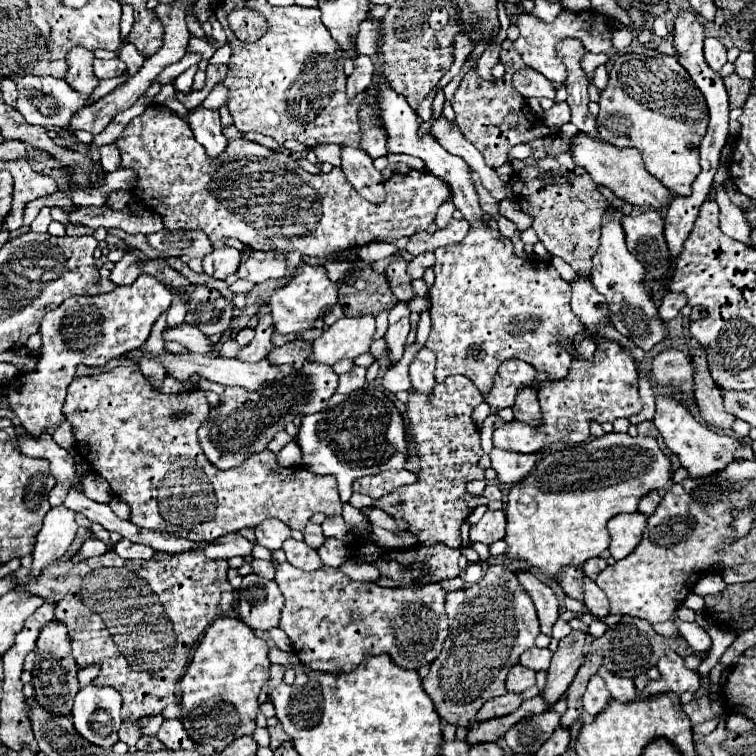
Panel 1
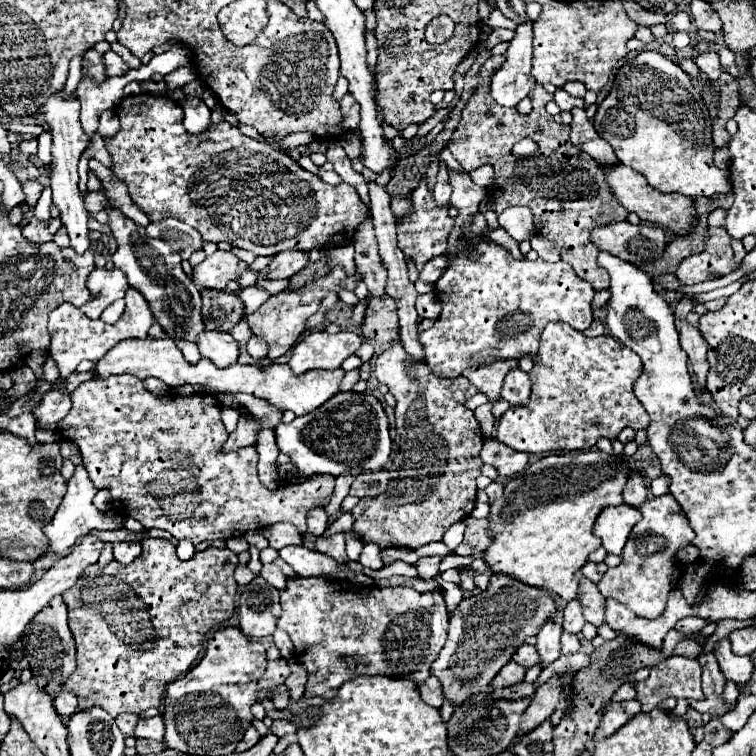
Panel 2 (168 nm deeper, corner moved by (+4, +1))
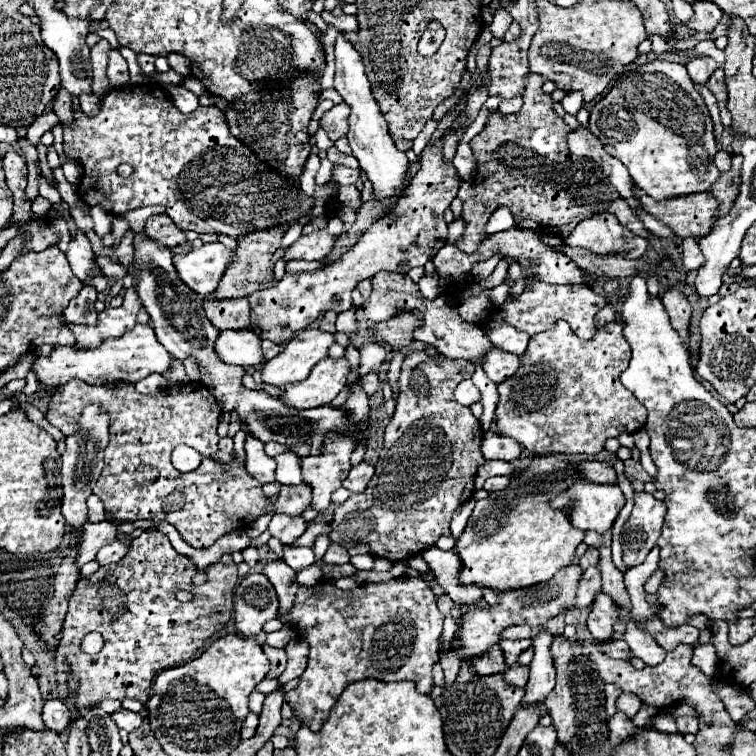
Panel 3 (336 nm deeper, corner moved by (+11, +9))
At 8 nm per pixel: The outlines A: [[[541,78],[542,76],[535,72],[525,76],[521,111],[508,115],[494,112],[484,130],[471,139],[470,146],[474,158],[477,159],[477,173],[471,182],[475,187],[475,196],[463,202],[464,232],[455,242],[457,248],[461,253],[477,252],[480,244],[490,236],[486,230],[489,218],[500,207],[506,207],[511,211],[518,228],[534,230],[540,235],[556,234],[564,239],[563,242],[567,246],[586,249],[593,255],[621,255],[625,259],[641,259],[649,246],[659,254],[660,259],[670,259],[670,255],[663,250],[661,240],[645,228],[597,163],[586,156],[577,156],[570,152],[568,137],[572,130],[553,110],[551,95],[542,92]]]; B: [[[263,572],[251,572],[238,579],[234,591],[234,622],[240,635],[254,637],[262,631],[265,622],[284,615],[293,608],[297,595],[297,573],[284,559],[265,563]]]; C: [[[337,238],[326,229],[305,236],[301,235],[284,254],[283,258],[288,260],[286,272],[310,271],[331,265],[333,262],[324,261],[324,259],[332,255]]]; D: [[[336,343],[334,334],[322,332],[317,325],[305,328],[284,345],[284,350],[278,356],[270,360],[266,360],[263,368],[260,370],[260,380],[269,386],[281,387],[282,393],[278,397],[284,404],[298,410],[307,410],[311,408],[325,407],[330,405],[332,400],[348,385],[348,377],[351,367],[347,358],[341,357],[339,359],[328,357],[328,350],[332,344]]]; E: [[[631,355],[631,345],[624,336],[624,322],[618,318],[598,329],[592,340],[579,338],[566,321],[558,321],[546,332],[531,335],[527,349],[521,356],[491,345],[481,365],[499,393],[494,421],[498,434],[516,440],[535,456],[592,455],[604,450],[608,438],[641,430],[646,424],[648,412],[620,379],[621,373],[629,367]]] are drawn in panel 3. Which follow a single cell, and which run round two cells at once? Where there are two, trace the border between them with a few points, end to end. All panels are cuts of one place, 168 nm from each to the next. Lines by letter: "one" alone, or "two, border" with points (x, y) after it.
A: two, border (563, 238), (583, 219), (606, 211), (612, 213), (620, 223), (649, 245)
B: two, border (261, 573), (269, 580), (276, 593), (278, 614)
C: two, border (323, 260), (291, 259), (288, 261)
D: two, border (328, 357), (321, 359), (311, 369), (305, 379), (299, 382), (287, 383), (281, 387)
E: two, border (520, 356), (516, 370), (508, 378), (503, 379), (496, 385)

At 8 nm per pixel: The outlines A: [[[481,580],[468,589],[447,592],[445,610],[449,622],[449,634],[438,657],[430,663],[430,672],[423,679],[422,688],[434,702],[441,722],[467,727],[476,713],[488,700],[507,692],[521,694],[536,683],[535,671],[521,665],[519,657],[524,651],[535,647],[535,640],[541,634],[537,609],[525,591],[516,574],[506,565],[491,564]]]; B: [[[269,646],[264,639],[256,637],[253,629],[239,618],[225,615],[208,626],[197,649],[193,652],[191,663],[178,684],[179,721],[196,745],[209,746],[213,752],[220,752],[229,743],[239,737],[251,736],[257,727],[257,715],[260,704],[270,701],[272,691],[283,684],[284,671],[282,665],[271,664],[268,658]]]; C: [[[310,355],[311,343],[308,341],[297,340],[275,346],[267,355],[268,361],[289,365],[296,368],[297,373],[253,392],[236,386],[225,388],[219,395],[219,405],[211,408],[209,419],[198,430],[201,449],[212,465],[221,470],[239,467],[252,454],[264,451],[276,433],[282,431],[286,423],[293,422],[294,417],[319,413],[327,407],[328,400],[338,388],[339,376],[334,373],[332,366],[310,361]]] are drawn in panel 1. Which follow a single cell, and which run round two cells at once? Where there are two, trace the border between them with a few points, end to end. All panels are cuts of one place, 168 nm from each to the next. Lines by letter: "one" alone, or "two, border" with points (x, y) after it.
A: two, border (518, 661), (507, 672), (505, 677), (504, 685), (507, 691)
B: two, border (271, 664), (268, 667), (267, 680), (262, 685), (257, 696), (261, 703)
C: one

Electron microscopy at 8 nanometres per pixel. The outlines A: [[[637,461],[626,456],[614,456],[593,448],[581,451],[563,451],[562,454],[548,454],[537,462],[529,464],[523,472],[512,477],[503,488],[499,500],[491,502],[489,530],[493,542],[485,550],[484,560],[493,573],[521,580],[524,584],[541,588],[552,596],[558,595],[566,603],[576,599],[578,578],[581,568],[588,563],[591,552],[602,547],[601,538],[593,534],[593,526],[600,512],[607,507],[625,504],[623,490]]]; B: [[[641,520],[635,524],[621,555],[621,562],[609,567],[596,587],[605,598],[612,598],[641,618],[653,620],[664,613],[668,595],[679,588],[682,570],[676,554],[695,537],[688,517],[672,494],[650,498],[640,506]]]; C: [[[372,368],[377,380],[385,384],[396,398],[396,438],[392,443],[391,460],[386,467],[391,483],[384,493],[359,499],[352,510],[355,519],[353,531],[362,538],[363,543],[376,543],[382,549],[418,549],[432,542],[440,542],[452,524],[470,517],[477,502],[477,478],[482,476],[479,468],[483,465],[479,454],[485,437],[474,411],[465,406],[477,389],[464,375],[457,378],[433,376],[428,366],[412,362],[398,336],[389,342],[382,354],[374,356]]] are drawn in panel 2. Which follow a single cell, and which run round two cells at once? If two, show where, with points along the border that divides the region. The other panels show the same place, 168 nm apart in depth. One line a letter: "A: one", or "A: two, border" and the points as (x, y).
A: one
B: one
C: one

